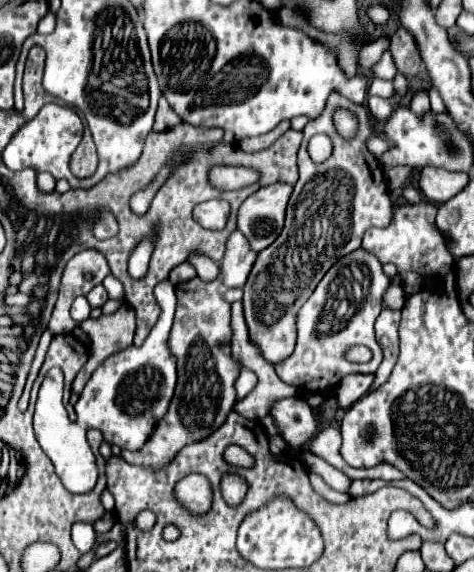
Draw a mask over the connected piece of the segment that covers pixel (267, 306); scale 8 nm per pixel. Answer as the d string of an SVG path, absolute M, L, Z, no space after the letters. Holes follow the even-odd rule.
M331 95L323 115L309 121L303 129L299 181L295 183L287 205L285 227L265 251L259 251L243 287L249 339L271 365L281 363L293 353L297 339L297 311L315 291L327 269L331 269L341 255L359 249L361 235L369 227L387 227L393 219L393 199L389 197L381 165L365 147L365 139L371 133L373 125L369 123L369 111L365 111L363 105L353 105L347 99L341 99L341 95ZM337 109L347 109L359 119L359 129L353 139L341 139L337 135L333 123L333 113ZM315 133L333 137L333 155L323 163L311 161L307 153L307 143Z

